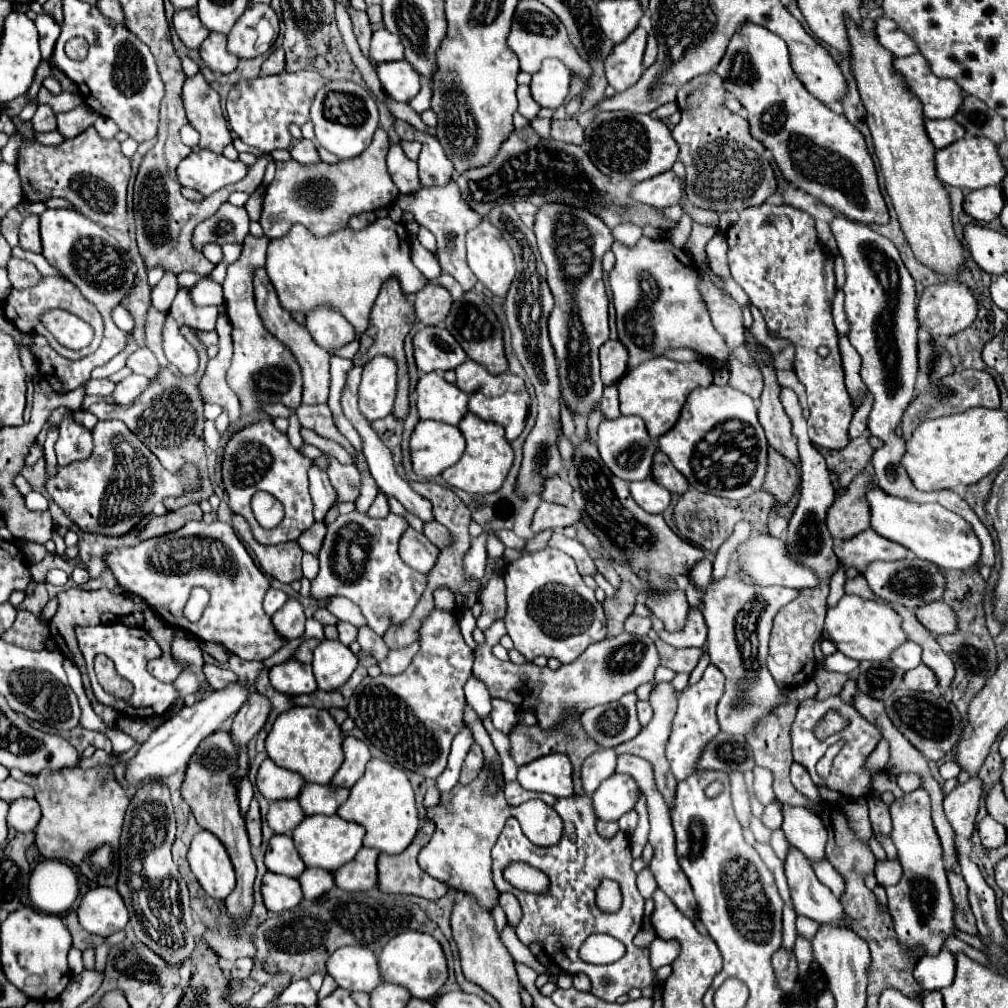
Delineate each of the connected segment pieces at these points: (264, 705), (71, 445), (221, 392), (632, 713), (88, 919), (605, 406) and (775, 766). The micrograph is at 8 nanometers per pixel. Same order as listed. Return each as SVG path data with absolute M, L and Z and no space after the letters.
M253 693L247 703L235 713L233 717L233 727L231 727L231 737L237 743L239 751L241 751L241 763L239 763L239 771L237 771L237 779L241 779L249 767L247 761L247 741L259 733L259 729L265 725L267 717L271 713L271 701L261 695L261 693Z
M65 413L59 423L59 439L55 443L55 453L59 465L69 465L73 461L85 461L93 451L91 431L75 423L71 413Z
M219 315L217 317L217 325L215 331L219 335L219 353L209 359L207 363L207 371L203 375L203 379L199 381L199 393L203 397L205 403L217 403L221 407L225 407L229 411L229 423L231 423L231 431L235 431L235 421L241 415L239 409L239 399L237 395L231 391L231 387L227 385L227 367L231 363L233 357L233 347L231 347L231 323L227 319L227 315Z
M627 693L619 701L587 709L581 717L587 735L601 747L617 747L619 743L633 739L641 731L635 703L637 695Z
M95 887L83 895L77 917L85 931L109 937L127 925L129 913L115 887Z
M615 385L605 387L603 397L601 397L601 409L603 409L605 419L617 419L621 415L619 413L619 401L617 401L617 387Z
M783 703L779 707L775 707L775 711L771 711L769 715L761 717L755 725L755 729L751 733L745 735L747 743L751 745L753 749L753 755L755 755L755 763L761 765L761 767L767 767L773 771L773 791L777 795L777 799L781 803L797 803L797 805L803 805L805 799L793 789L790 780L790 768L793 760L792 746L791 746L791 725L795 721L798 706L795 703Z

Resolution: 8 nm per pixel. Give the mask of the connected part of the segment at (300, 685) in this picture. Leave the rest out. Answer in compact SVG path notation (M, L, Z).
M293 657L283 661L281 665L271 667L269 671L271 685L289 697L299 697L299 695L311 695L317 691L317 681L313 677L311 665L299 663Z

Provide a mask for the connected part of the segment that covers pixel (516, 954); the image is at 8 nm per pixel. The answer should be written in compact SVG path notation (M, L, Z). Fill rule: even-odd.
M509 925L505 927L505 931L503 931L503 935L501 935L501 941L505 943L505 947L509 949L509 953L513 955L513 959L515 959L517 963L525 963L525 965L533 968L538 974L545 974L550 981L555 982L554 977L549 974L547 968L535 961L535 957L533 957L533 953L529 951L529 947L525 947L525 945L517 939L515 931L513 931Z

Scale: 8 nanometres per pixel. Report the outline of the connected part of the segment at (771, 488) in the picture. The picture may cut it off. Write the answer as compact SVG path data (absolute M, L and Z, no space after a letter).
M769 449L769 467L763 489L775 499L777 505L787 505L799 487L799 471L793 463L785 461L777 451Z

